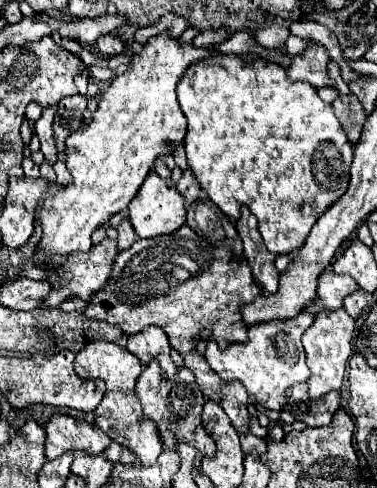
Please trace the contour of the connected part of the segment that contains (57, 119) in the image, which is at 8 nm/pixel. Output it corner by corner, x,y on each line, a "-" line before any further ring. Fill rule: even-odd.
76,94
76,96
68,96
62,98
58,102
58,112
54,116
54,138
56,138
56,146
58,150
66,150
64,140
76,132
82,130
88,122
90,122
92,114
86,108
86,98

